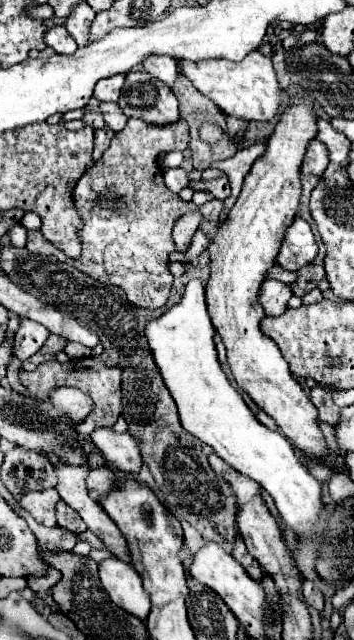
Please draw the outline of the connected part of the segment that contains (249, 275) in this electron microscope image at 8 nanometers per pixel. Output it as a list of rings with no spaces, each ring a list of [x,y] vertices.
[[[293,99],[293,103],[283,111],[275,133],[267,141],[265,155],[253,163],[237,203],[229,211],[221,231],[217,231],[217,239],[213,239],[207,249],[211,255],[211,277],[207,281],[205,295],[213,327],[227,347],[227,363],[237,385],[261,411],[275,419],[281,433],[297,451],[303,453],[303,457],[325,463],[329,449],[319,425],[317,407],[289,371],[279,347],[259,329],[259,321],[265,313],[257,299],[267,271],[277,261],[283,237],[295,221],[301,197],[299,167],[307,143],[317,133],[313,119],[317,117],[313,115],[311,105],[303,99]]]

